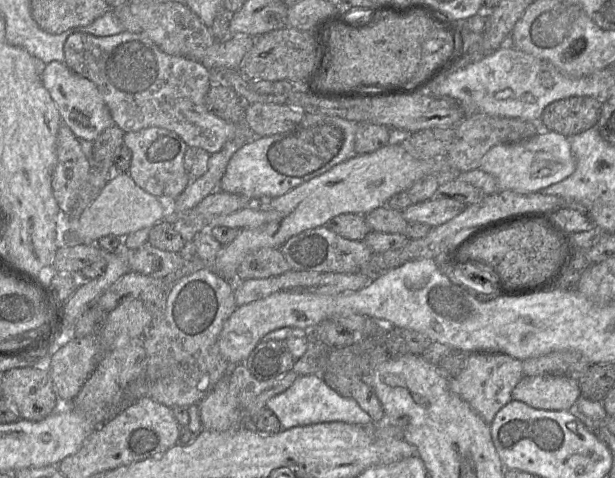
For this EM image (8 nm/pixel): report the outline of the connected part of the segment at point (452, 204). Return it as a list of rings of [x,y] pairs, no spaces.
[[[433,197],[407,207],[402,211],[402,216],[408,223],[423,223],[430,227],[436,227],[450,221],[465,208],[466,205],[462,202]]]

